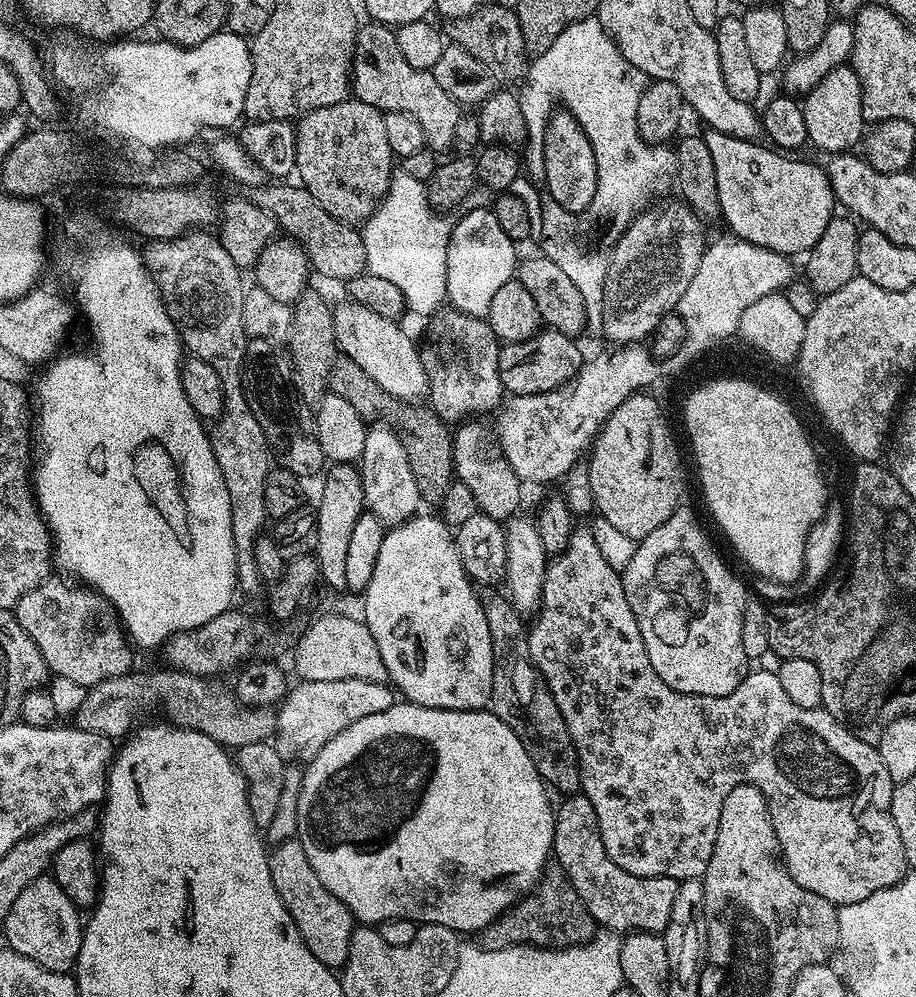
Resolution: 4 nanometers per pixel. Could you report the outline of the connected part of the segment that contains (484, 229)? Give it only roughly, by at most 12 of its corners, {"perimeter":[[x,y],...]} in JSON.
{"perimeter":[[491,207],[452,225],[446,300],[484,318],[517,275],[518,244]]}

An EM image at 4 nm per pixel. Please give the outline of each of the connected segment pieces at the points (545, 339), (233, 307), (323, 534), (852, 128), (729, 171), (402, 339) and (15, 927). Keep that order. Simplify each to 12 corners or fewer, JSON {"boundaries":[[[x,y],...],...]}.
{"boundaries":[[[541,330],[504,344],[505,393],[562,388],[585,363],[577,341]],[[192,230],[143,249],[183,347],[214,366],[236,583],[262,587],[266,445],[244,397],[246,283]],[[356,464],[323,476],[314,555],[319,579],[346,589],[346,553],[366,510]],[[847,63],[803,97],[806,134],[848,154],[866,132],[862,82]],[[705,129],[737,239],[805,255],[836,210],[828,173]],[[361,304],[335,305],[337,349],[393,401],[423,401],[418,344]],[[38,877],[2,922],[7,947],[51,972],[75,965],[82,912]]]}

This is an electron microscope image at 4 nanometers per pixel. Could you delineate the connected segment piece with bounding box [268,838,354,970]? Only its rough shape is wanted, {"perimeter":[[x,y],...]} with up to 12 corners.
{"perimeter":[[299,839],[268,852],[302,942],[343,969],[352,911],[318,882]]}

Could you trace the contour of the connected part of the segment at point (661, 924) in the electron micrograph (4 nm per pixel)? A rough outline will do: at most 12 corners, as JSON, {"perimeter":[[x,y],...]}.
{"perimeter":[[590,798],[555,809],[555,863],[601,929],[663,933],[680,881],[602,846]]}

